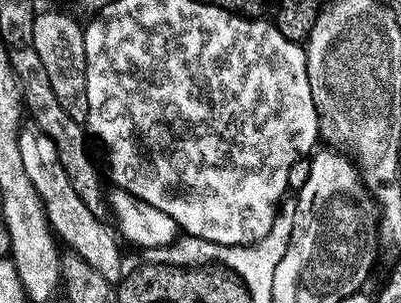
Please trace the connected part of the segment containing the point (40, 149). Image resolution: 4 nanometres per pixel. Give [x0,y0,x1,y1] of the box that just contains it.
[19,124,123,283]

